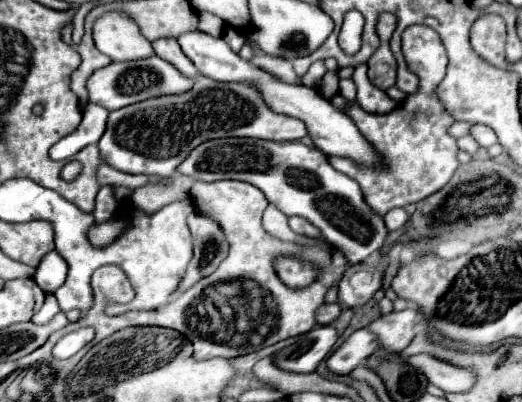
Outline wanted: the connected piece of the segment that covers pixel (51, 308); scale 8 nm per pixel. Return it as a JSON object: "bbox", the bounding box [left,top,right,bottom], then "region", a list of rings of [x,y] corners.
{"bbox":[32,294,60,324],"region":[[[47,294],[42,308],[33,316],[32,321],[36,324],[45,324],[60,311],[54,294]]]}

